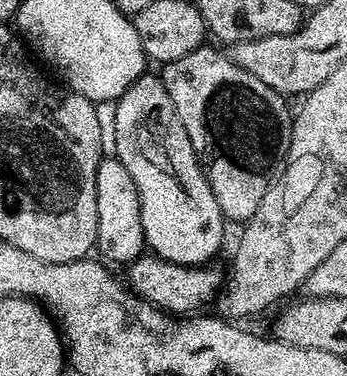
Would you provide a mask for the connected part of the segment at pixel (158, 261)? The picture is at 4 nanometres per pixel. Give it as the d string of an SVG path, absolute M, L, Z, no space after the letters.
M143 255L129 262L129 288L144 301L150 302L158 309L170 315L194 315L199 312L201 305L206 305L217 298L224 285L224 273L217 269L217 264L177 265L165 261L163 257Z

